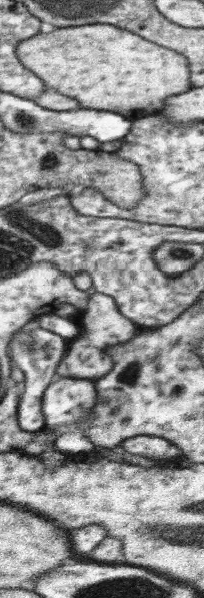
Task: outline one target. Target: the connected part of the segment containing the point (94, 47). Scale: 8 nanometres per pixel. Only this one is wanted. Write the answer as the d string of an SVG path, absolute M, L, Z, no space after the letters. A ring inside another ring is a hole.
M106 23L56 28L20 42L16 55L22 66L46 82L46 89L74 98L80 108L114 110L128 119L140 118L160 110L164 98L188 90L188 59L120 28Z

